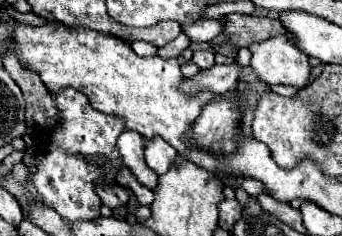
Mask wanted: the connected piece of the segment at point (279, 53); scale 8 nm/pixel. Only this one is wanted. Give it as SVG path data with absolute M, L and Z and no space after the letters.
M272 36L268 40L252 42L248 48L252 52L250 66L254 68L256 76L268 86L306 86L306 80L310 76L308 56L300 52L288 38Z

